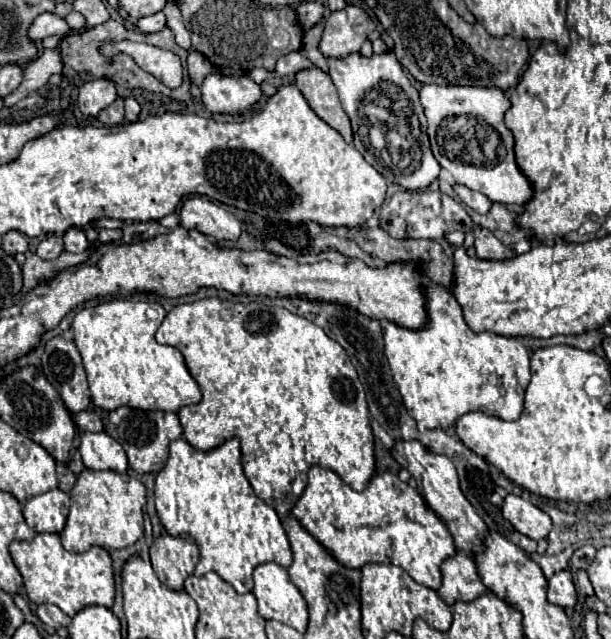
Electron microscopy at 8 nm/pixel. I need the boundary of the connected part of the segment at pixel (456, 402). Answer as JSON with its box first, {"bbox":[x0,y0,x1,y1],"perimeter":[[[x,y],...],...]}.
{"bbox":[383,284,531,430],"perimeter":[[[429,284],[425,288],[427,294],[427,326],[423,330],[407,330],[393,322],[387,322],[383,328],[385,336],[385,356],[389,360],[389,368],[393,380],[401,392],[401,398],[409,410],[409,414],[417,422],[417,430],[447,430],[455,426],[455,422],[469,412],[483,412],[497,416],[501,420],[513,422],[523,412],[523,394],[527,390],[531,372],[529,372],[529,352],[517,338],[505,338],[493,332],[475,334],[463,320],[461,306],[455,296],[447,292],[443,286]]]}

